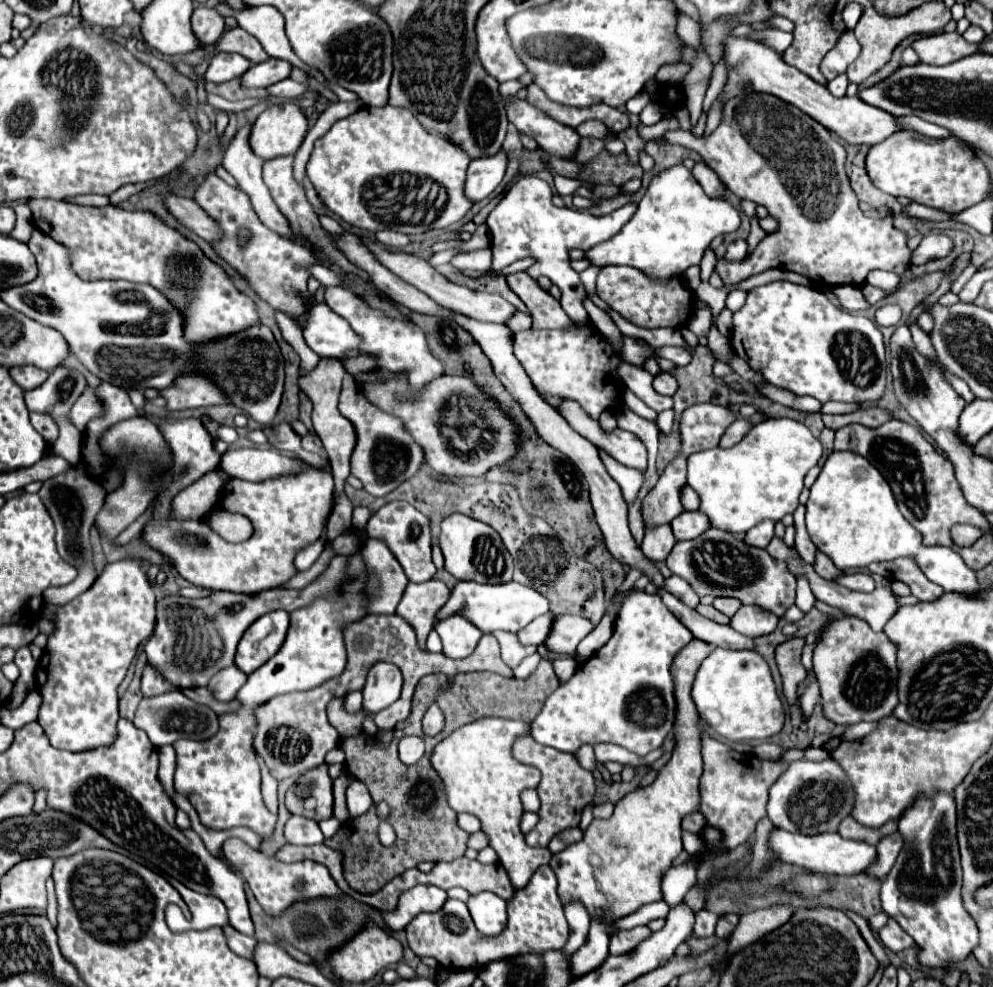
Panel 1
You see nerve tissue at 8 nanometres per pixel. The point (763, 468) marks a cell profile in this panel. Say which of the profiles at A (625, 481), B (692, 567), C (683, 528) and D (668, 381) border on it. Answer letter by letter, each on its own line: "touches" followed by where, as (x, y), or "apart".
A: apart
B: touches (727, 530)
C: touches (706, 516)
D: apart

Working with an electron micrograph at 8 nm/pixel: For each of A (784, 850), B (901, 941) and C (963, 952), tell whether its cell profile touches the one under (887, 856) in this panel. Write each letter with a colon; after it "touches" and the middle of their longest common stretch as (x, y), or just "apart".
A: touches (875, 860)
B: apart
C: touches (898, 853)

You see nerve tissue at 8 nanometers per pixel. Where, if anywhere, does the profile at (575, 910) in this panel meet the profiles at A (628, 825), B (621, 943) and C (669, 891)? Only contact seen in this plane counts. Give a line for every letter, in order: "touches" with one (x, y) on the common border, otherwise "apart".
A: touches (582, 906)
B: apart
C: apart

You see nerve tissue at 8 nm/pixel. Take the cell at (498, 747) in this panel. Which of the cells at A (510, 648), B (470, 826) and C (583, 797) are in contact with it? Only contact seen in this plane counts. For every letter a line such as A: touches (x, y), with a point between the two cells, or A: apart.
A: apart
B: touches (474, 816)
C: touches (523, 762)

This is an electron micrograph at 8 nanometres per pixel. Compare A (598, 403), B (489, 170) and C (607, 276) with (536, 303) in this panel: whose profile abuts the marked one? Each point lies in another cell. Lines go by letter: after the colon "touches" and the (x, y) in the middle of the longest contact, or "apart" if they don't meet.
A: touches (553, 328)
B: apart
C: apart

